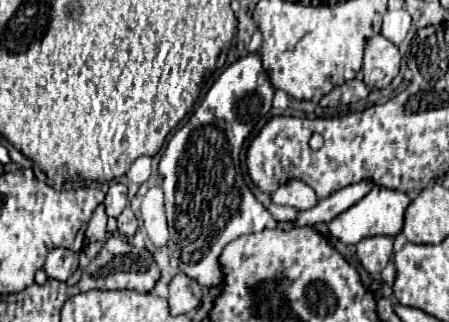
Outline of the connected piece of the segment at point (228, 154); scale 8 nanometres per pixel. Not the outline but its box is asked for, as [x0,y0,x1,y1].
[159,53,279,287]

